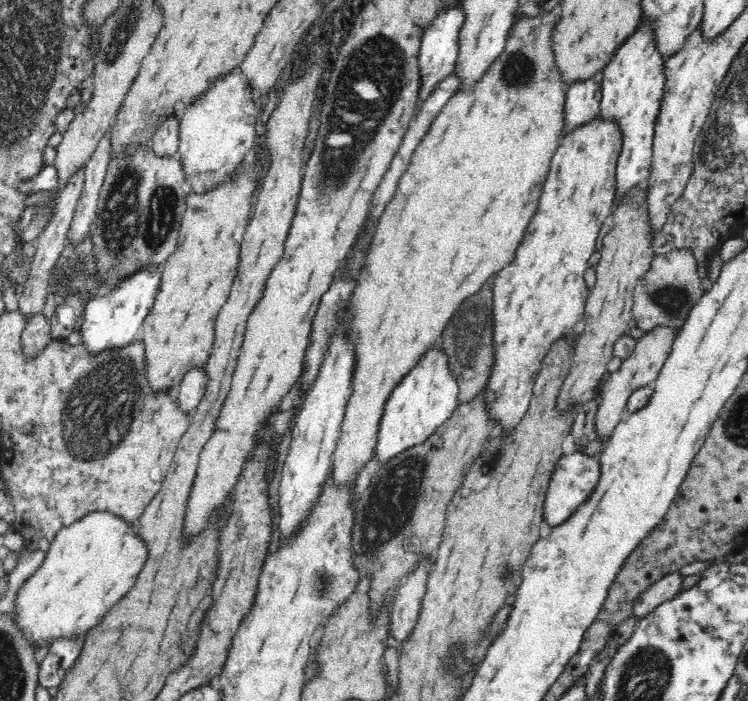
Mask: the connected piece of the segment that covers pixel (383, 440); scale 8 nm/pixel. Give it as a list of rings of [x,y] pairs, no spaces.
[[[436,345],[424,355],[424,360],[416,368],[410,370],[410,374],[398,384],[393,394],[390,395],[390,400],[386,403],[385,415],[382,417],[380,427],[380,444],[377,448],[378,462],[383,465],[397,457],[398,454],[428,442],[461,404],[459,401],[459,384],[448,367],[446,355]]]

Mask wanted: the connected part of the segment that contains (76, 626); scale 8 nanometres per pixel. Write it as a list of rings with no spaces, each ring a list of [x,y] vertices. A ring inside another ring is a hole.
[[[93,512],[92,514],[84,516],[80,520],[70,524],[70,526],[65,526],[60,532],[54,537],[54,540],[49,544],[47,550],[44,554],[44,560],[40,562],[40,566],[34,570],[33,574],[22,584],[20,588],[16,590],[14,594],[14,606],[12,606],[12,623],[14,627],[18,629],[18,638],[22,637],[26,641],[26,646],[30,647],[32,654],[36,650],[42,650],[42,648],[50,648],[53,646],[57,640],[60,639],[81,639],[97,627],[100,622],[105,619],[105,616],[113,610],[113,608],[122,600],[123,596],[126,596],[132,586],[134,586],[136,581],[136,576],[146,560],[146,547],[142,545],[142,541],[138,541],[138,537],[134,535],[135,527],[128,527],[124,521],[118,519],[118,517],[106,513],[106,512]]]

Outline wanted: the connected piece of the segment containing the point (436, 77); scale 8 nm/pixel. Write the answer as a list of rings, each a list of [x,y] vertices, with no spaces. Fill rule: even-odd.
[[[460,7],[441,12],[441,15],[437,16],[437,19],[432,23],[432,26],[421,38],[418,62],[420,90],[411,123],[418,118],[423,104],[434,96],[440,83],[454,72],[454,64],[458,54],[458,39],[456,39],[456,34],[458,34],[458,28],[460,28],[460,24],[462,24],[462,18],[464,18],[464,15],[462,15],[462,9]]]

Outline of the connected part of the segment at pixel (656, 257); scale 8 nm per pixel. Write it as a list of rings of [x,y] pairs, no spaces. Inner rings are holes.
[[[674,246],[668,252],[653,254],[648,270],[642,274],[633,292],[634,325],[643,331],[655,325],[682,327],[693,307],[703,296],[705,285],[698,274],[698,262],[693,250],[685,246]]]

